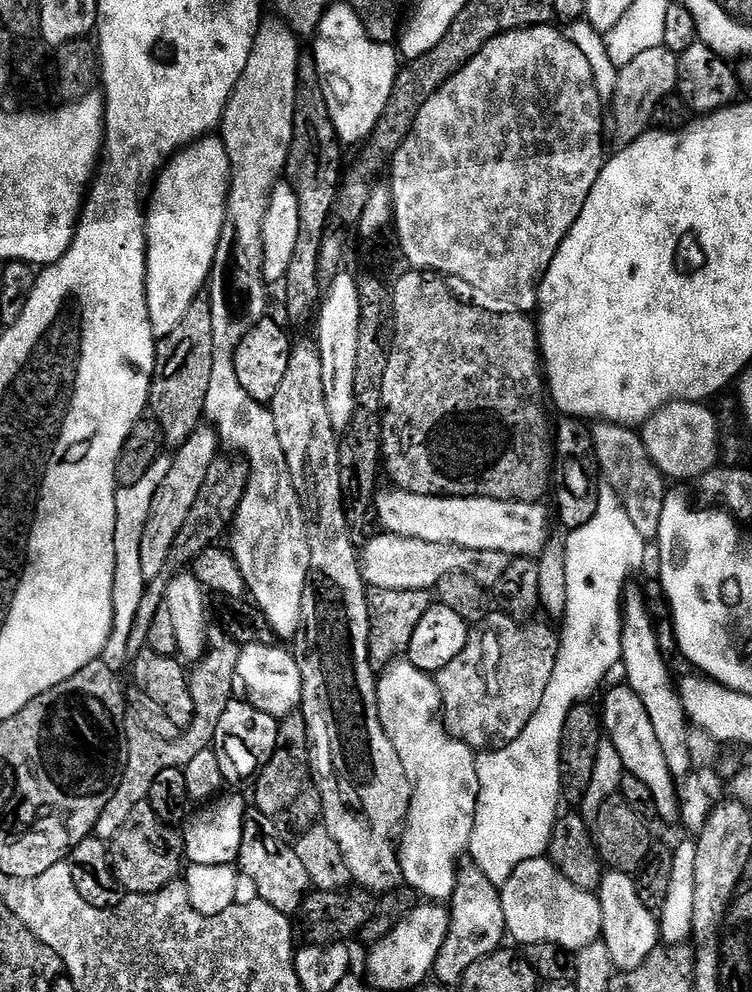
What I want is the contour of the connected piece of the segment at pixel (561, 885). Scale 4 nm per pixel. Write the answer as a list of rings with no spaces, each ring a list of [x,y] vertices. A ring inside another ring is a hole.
[[[541,858],[538,860],[527,860],[526,862],[522,862],[517,868],[511,869],[507,873],[508,881],[505,882],[504,888],[499,889],[500,893],[500,901],[502,902],[502,910],[505,911],[505,926],[506,928],[514,928],[516,932],[530,932],[530,936],[532,938],[550,938],[550,946],[555,946],[556,948],[573,948],[573,950],[579,950],[581,948],[585,948],[587,944],[595,944],[597,943],[598,937],[602,932],[602,920],[598,915],[598,900],[595,895],[589,889],[579,888],[573,882],[568,881],[563,874],[560,872],[559,867],[556,867],[553,864],[551,859]]]

